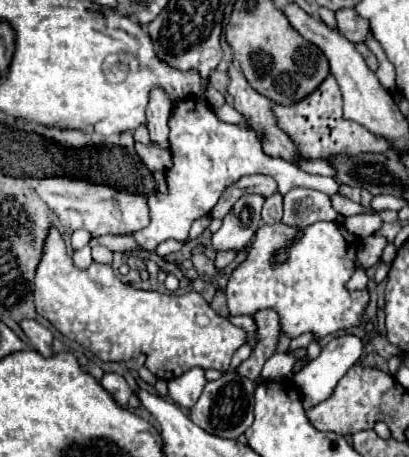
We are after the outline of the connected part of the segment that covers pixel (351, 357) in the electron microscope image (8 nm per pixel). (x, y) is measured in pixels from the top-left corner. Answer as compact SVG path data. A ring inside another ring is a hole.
M343 334L343 336L333 338L333 340L321 350L321 354L319 354L315 360L311 360L305 368L301 368L301 370L293 376L293 380L295 380L295 384L297 384L299 390L301 390L305 408L311 408L311 406L315 406L317 402L325 400L325 398L333 392L333 388L335 388L335 384L341 380L341 376L359 360L359 356L363 354L363 350L365 350L365 342L363 342L359 336L355 336L355 334Z

